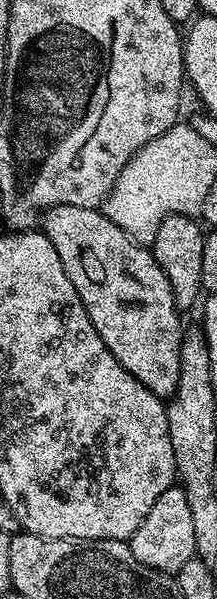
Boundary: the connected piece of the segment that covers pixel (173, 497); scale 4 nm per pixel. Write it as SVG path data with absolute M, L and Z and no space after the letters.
M181 485L171 486L168 492L160 496L160 500L156 500L156 504L152 504L140 528L136 528L134 535L128 539L128 545L137 562L159 574L177 576L180 568L195 558L196 531L192 525L192 511L188 509L188 496Z

